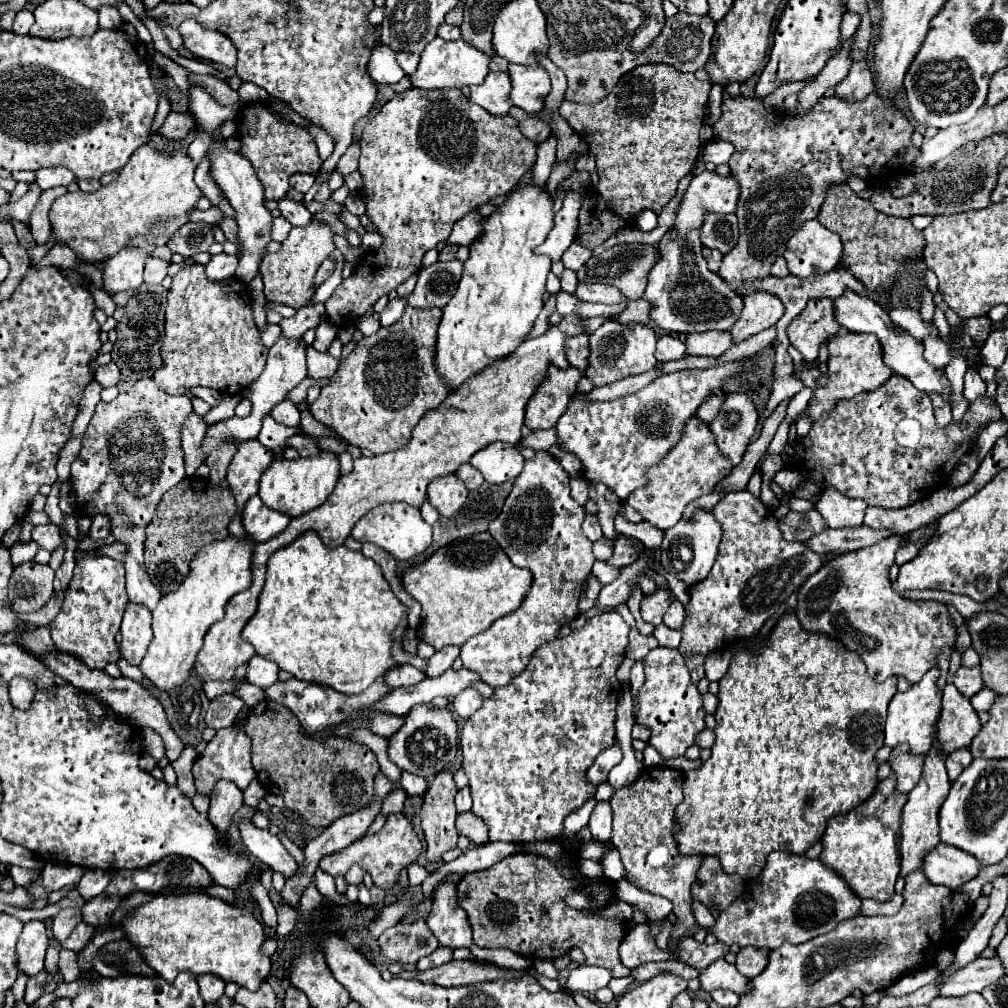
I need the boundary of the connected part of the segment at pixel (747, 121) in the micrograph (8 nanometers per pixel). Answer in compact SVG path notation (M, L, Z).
M869 94L865 102L857 102L855 106L845 106L835 96L821 98L803 118L789 118L785 112L767 114L761 100L751 98L725 98L721 104L721 118L713 124L713 134L719 140L731 142L735 146L733 156L729 158L731 176L741 188L741 196L737 202L737 218L739 218L739 242L737 246L723 256L723 264L719 274L729 282L731 290L737 288L743 280L763 278L769 272L771 264L777 256L785 252L785 242L791 234L801 226L801 222L817 218L827 192L833 188L831 184L847 184L849 176L857 174L871 188L879 188L887 168L891 168L891 160L897 160L893 170L911 172L915 160L919 158L919 148L911 142L913 124L903 116L903 112L883 100L879 94Z

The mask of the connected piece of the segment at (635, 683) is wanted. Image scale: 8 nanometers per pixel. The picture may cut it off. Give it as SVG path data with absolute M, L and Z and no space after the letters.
M637 660L635 666L631 668L631 696L633 696L633 706L637 706L637 704L635 704L635 698L637 698L637 694L639 694L639 688L643 686L643 682L645 682L643 664L641 664L641 660Z

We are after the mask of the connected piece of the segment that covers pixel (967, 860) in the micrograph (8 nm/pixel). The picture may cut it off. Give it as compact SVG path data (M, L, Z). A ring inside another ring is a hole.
M939 842L923 858L923 872L929 872L933 884L943 884L951 890L959 888L979 872L979 862L971 854Z

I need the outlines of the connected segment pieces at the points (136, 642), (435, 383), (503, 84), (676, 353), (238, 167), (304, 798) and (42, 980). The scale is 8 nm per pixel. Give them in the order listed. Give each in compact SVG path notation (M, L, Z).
M127 602L121 624L121 636L123 636L121 656L131 664L139 664L153 638L151 612L143 604Z
M407 306L403 318L397 324L389 328L381 326L379 332L375 332L373 336L361 338L355 350L341 362L337 372L339 378L335 378L333 384L325 386L319 398L309 406L313 418L333 428L349 444L357 448L367 448L373 454L383 454L403 448L409 442L411 430L421 420L421 416L429 410L435 410L449 394L447 382L441 378L441 374L435 368L435 342L437 342L439 320L441 320L439 308Z
M489 72L483 84L471 86L469 100L473 104L479 104L493 116L505 116L509 108L513 106L509 100L509 92L511 92L509 74L507 72Z
M663 334L657 338L657 350L655 358L659 362L669 362L669 360L679 360L685 356L685 344L679 338L673 338L671 334Z
M217 140L211 148L209 148L209 154L211 154L211 176L215 180L215 184L221 188L221 192L225 194L227 202L235 208L237 216L237 226L239 226L239 238L241 238L241 250L243 254L239 256L239 266L237 266L237 272L235 276L241 280L241 282L251 282L257 272L259 272L259 264L261 264L261 258L265 254L265 246L267 242L271 240L269 232L271 232L271 212L263 206L263 188L255 176L255 170L251 168L251 164L247 160L241 158L241 154L237 152L229 152L225 150L223 142Z
M269 698L249 710L243 720L243 730L253 740L253 768L265 792L281 796L285 806L301 814L309 826L327 828L337 818L371 804L379 764L367 746L339 736L325 740L305 738L299 732L295 714Z
M41 970L39 974L35 974L35 976L31 976L29 978L29 982L27 982L27 990L25 990L25 1002L29 1004L29 1002L35 1002L39 996L43 996L45 994L45 986L47 986L47 970Z

